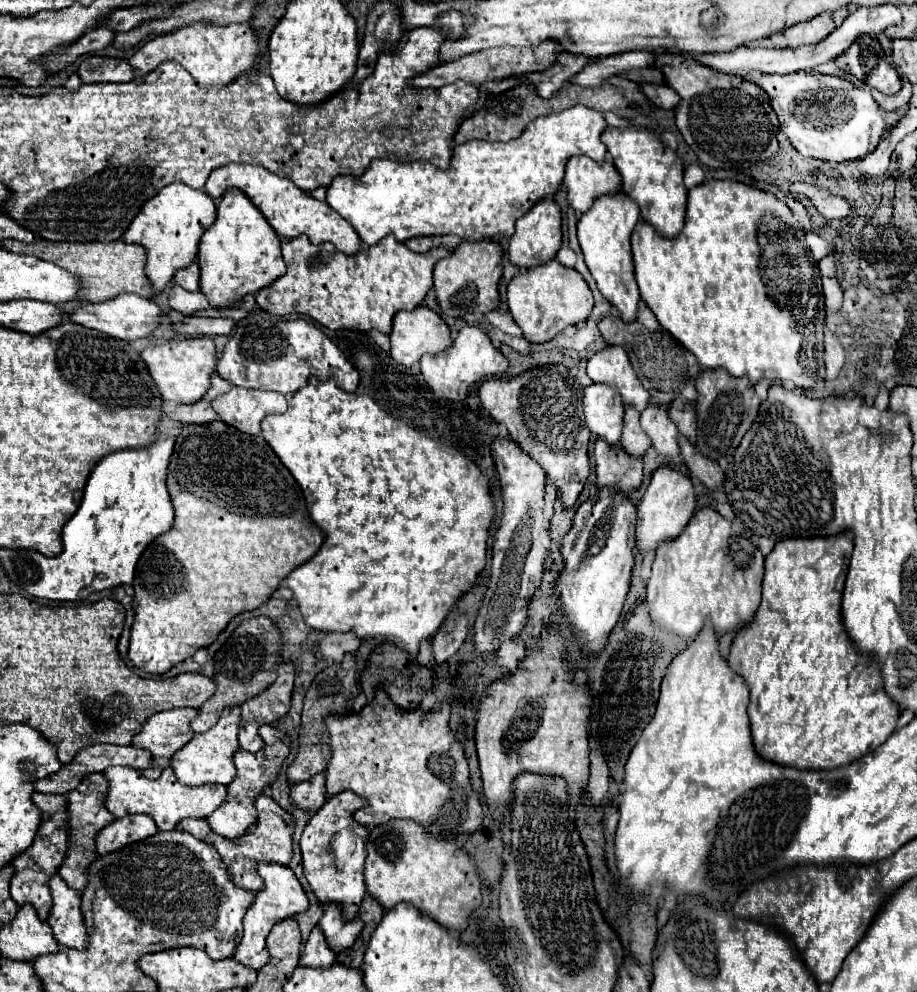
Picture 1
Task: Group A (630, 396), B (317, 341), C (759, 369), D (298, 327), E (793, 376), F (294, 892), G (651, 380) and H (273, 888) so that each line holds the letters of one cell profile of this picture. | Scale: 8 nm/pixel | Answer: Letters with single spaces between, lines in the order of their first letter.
A
B D
C E
F H
G

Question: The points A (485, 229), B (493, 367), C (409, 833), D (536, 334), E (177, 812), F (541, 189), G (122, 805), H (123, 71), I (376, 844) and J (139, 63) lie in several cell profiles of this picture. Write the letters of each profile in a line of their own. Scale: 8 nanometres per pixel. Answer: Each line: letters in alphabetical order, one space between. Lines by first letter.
A F
B
C I
D
E G
H
J

